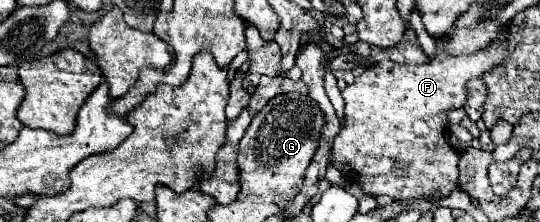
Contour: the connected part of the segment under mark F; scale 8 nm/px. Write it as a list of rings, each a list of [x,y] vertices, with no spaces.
[[[500,30],[500,38],[482,50],[480,54],[470,56],[448,56],[438,54],[430,60],[430,64],[422,66],[402,66],[394,62],[382,62],[380,66],[364,70],[354,84],[348,84],[342,90],[344,106],[344,124],[334,138],[330,164],[338,170],[348,164],[354,182],[370,196],[386,194],[394,200],[408,200],[408,198],[428,198],[428,200],[442,200],[452,190],[458,190],[458,152],[448,142],[448,110],[462,108],[466,102],[466,80],[474,76],[484,76],[496,62],[502,62],[508,52],[504,50],[504,42],[508,40],[508,32]]]

